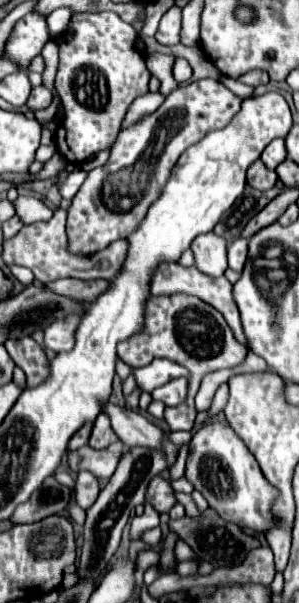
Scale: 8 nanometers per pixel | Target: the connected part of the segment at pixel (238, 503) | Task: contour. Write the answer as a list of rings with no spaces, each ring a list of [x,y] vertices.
[[[209,422],[193,434],[189,442],[185,478],[203,494],[203,498],[209,502],[209,508],[217,510],[217,514],[221,514],[221,518],[227,522],[263,534],[265,526],[273,522],[273,514],[269,516],[269,506],[273,506],[273,498],[277,498],[277,488],[265,482],[255,456],[249,452],[245,442],[233,434],[231,426]]]

